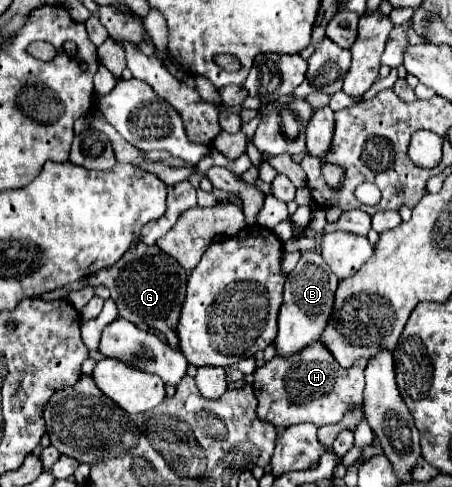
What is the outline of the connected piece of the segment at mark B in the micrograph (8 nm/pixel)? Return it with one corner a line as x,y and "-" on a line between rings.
315,251
301,253
297,267
287,275
285,299
279,311
279,333
275,337
275,351
279,357
289,357
319,341
333,311
337,285
339,285
339,279
327,267
327,263
319,253

